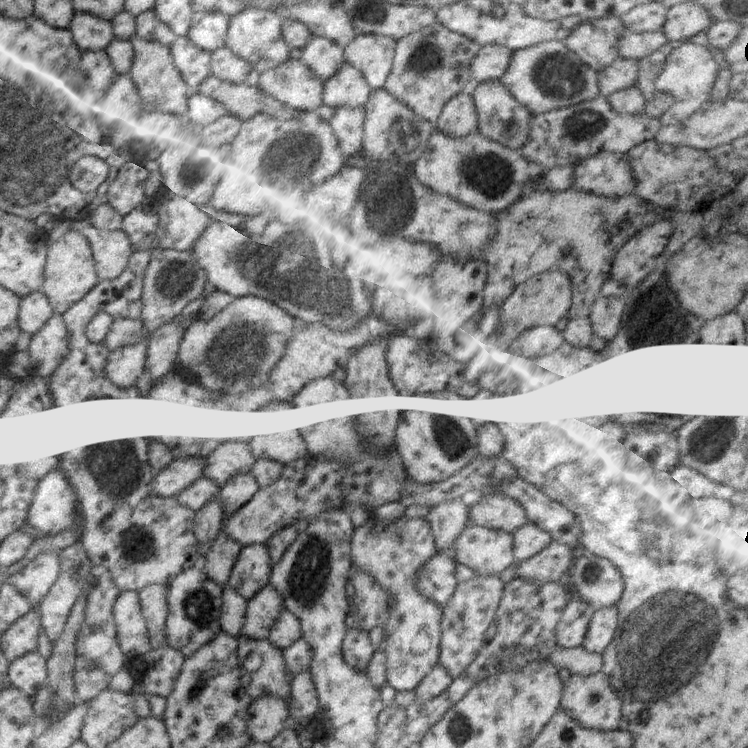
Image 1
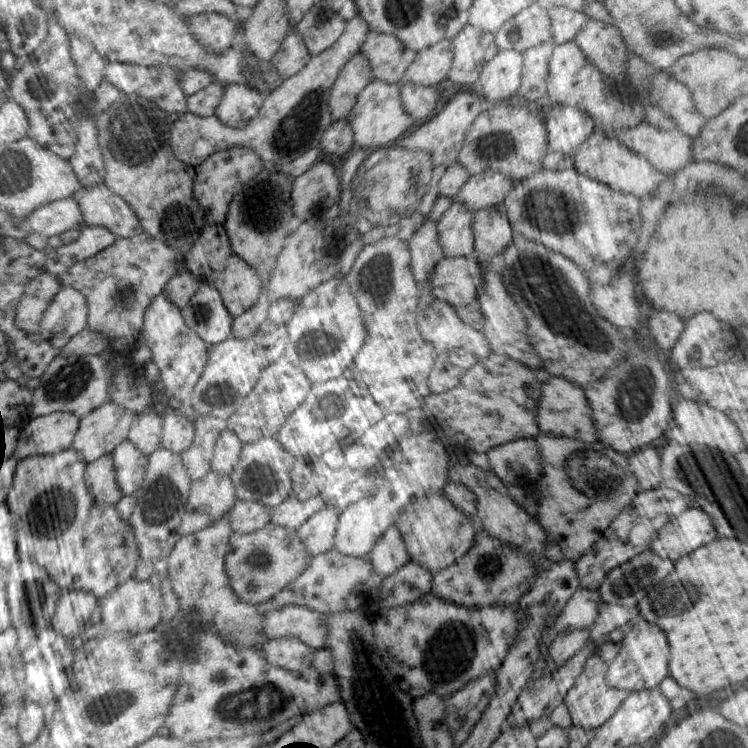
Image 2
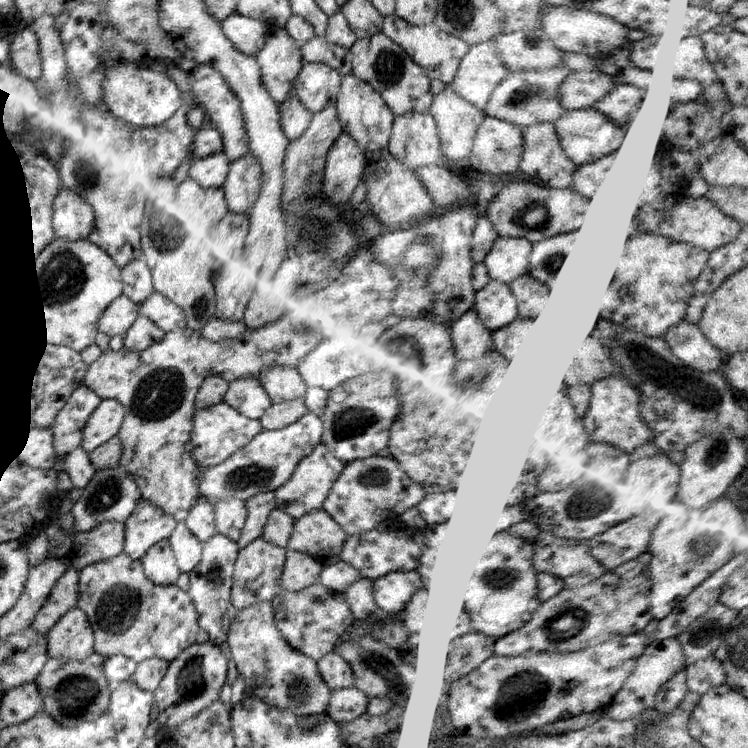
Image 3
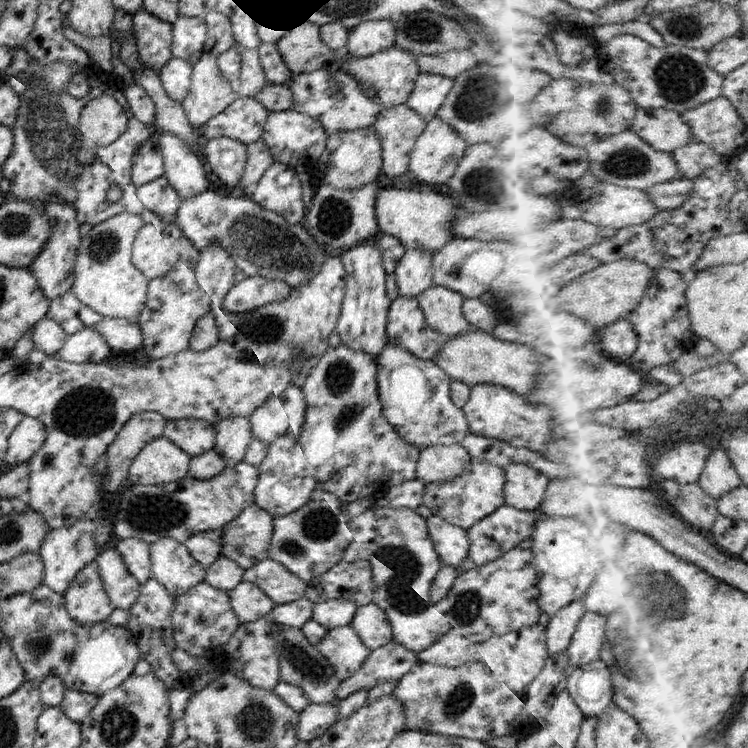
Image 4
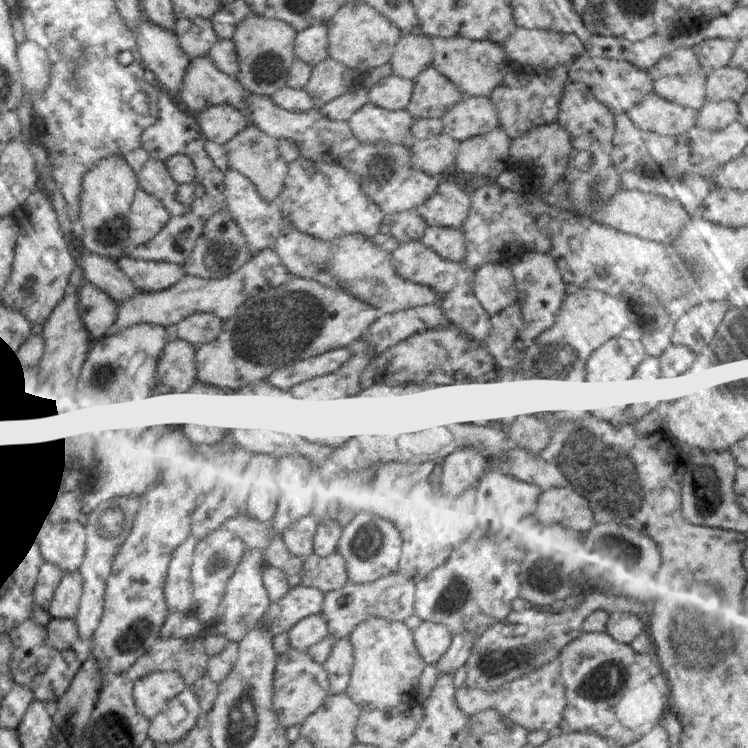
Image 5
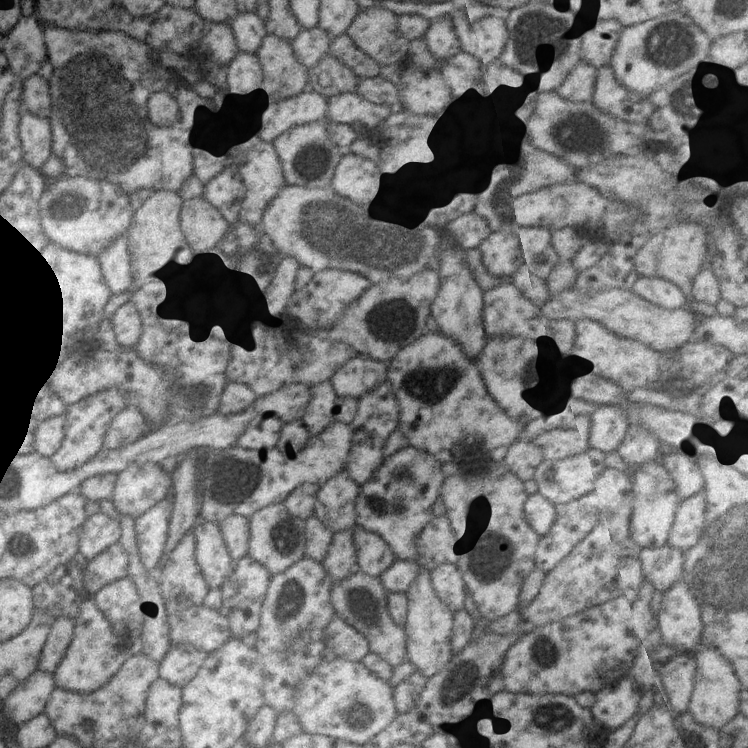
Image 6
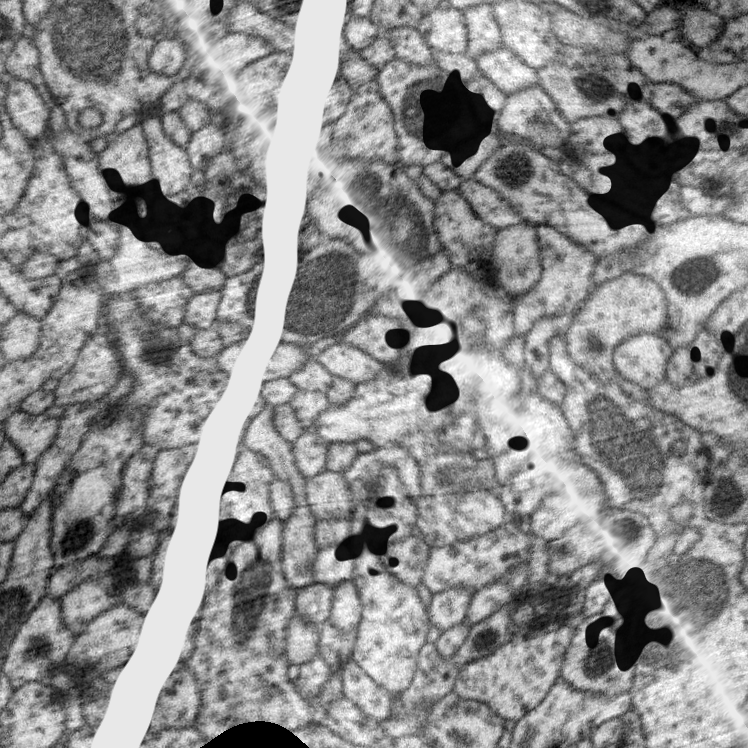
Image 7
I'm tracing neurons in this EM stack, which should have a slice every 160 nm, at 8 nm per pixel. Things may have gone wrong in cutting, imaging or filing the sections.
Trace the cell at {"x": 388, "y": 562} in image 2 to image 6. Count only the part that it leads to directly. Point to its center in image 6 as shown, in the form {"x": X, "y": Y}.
{"x": 448, "y": 583}

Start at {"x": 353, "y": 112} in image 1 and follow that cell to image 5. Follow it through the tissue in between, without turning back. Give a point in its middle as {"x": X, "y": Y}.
{"x": 435, "y": 156}

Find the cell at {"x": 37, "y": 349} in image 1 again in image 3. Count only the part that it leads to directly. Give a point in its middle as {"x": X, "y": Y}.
{"x": 120, "y": 317}

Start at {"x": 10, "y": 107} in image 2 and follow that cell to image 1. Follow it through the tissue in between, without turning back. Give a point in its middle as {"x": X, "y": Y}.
{"x": 12, "y": 250}

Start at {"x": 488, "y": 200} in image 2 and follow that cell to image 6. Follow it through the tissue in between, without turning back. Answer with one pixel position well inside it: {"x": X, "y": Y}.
{"x": 502, "y": 253}

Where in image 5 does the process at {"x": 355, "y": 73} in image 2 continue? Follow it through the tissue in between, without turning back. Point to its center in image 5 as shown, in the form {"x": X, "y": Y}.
{"x": 325, "y": 200}

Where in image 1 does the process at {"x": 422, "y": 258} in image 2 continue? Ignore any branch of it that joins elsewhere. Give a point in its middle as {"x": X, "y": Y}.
{"x": 432, "y": 442}

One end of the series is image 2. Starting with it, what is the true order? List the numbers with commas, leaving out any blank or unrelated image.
2, 3, 4, 6, 1, 7, 5

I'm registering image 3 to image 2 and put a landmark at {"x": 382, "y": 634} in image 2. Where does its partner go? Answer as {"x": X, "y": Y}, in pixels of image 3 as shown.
{"x": 455, "y": 691}

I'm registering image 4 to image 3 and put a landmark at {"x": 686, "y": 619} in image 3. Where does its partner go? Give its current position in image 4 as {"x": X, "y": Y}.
{"x": 572, "y": 621}

